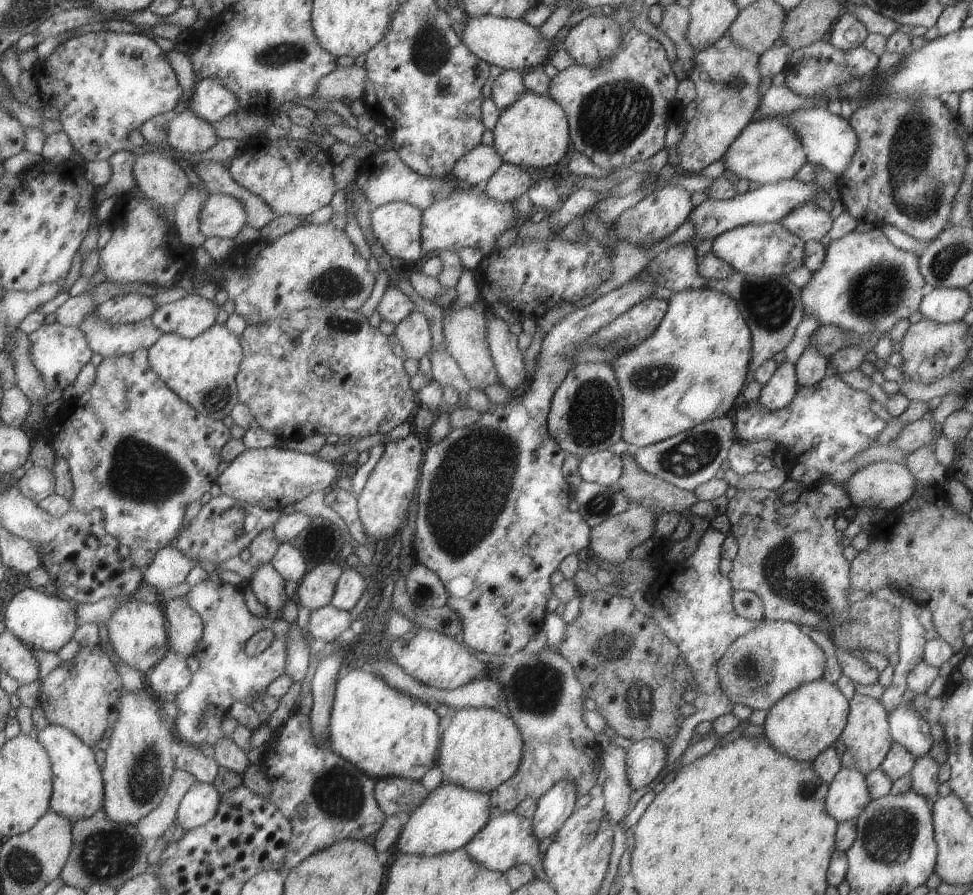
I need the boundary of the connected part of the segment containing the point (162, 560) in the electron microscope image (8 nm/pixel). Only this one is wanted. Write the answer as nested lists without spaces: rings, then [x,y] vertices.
[[[166,545],[151,554],[150,564],[143,574],[145,584],[154,585],[160,594],[174,586],[184,584],[190,570],[197,566],[194,560],[180,554],[180,550]]]

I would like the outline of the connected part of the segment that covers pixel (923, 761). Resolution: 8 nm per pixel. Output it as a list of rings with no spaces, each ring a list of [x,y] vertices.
[[[928,753],[926,756],[915,760],[915,765],[911,772],[911,789],[916,794],[920,794],[920,796],[926,796],[931,805],[938,800],[938,771],[938,762],[932,760],[932,756]]]

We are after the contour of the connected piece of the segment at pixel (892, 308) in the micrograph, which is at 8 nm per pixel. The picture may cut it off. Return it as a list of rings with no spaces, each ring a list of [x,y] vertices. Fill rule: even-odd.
[[[874,226],[866,233],[856,232],[854,229],[839,239],[831,240],[826,246],[824,264],[813,273],[812,280],[801,289],[804,316],[815,317],[820,325],[838,326],[844,332],[859,336],[868,332],[888,336],[898,322],[909,319],[914,312],[920,310],[928,285],[920,272],[918,256],[897,248],[878,226]]]

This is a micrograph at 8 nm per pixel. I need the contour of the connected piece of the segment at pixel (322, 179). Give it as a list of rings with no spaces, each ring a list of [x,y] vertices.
[[[258,133],[248,138],[242,152],[230,162],[229,171],[237,184],[260,196],[275,215],[306,217],[331,204],[337,191],[330,154],[310,140],[268,139]]]

